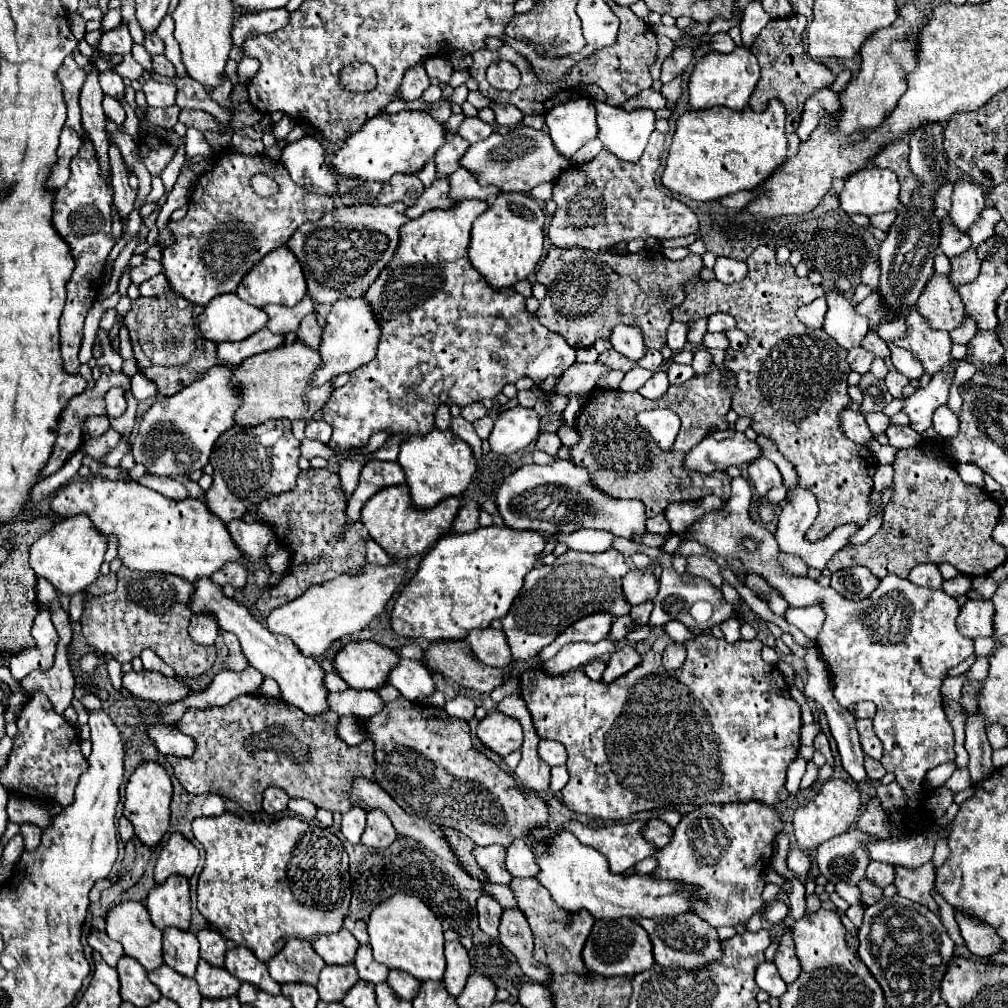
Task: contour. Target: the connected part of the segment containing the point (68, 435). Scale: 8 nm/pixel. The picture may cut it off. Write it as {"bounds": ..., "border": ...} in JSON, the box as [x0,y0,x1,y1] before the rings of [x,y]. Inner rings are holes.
{"bounds":[41,373,129,479],"border":[[[107,373],[107,375],[101,375],[99,385],[95,383],[93,389],[85,389],[81,395],[75,395],[69,401],[69,405],[61,413],[61,419],[59,419],[59,435],[57,435],[57,441],[55,441],[51,459],[49,459],[47,467],[41,471],[41,479],[45,479],[45,477],[53,475],[55,471],[59,471],[65,465],[65,461],[81,447],[81,443],[83,443],[83,431],[81,431],[81,427],[83,427],[83,421],[89,415],[107,415],[107,409],[105,409],[105,393],[111,387],[121,387],[123,391],[129,391],[129,377],[125,377],[123,373]]]}

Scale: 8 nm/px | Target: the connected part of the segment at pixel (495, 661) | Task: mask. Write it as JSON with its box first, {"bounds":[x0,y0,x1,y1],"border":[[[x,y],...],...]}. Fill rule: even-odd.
{"bounds":[467,629,511,669],"border":[[[475,629],[469,633],[467,637],[475,657],[481,663],[499,667],[499,669],[509,669],[511,663],[511,651],[507,647],[507,637],[503,635],[503,631],[495,631],[495,629]]]}

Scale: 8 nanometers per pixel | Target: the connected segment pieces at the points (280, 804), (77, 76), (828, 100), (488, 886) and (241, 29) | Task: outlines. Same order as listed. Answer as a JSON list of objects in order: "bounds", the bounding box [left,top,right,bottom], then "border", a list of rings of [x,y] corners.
[{"bounds":[263,787,289,813],"border":[[[269,787],[263,795],[263,809],[267,813],[279,813],[287,809],[287,803],[289,803],[289,795],[279,787]]]},{"bounds":[57,57,87,139],"border":[[[67,57],[63,61],[63,65],[59,67],[59,71],[57,71],[57,77],[59,77],[61,85],[63,85],[63,99],[65,99],[65,105],[67,105],[67,121],[65,121],[65,125],[75,129],[75,133],[79,133],[79,137],[85,139],[87,133],[81,127],[79,97],[86,80],[86,72],[77,67],[73,57]]]},{"bounds":[797,89,841,141],"border":[[[821,89],[815,95],[811,95],[805,103],[805,111],[801,117],[801,125],[797,129],[797,135],[801,141],[809,139],[809,135],[813,133],[813,129],[819,125],[819,121],[823,117],[827,117],[829,113],[837,113],[841,109],[839,97],[837,93],[831,93],[829,89]]]},{"bounds":[481,881,519,909],"border":[[[481,881],[481,887],[485,893],[489,893],[501,905],[501,909],[519,909],[515,903],[515,895],[511,895],[509,885],[497,885],[491,881]]]},{"bounds":[233,7,289,45],"border":[[[283,7],[273,11],[263,11],[257,15],[245,15],[245,17],[241,15],[233,29],[233,41],[235,45],[243,45],[249,33],[273,33],[285,27],[287,21],[289,21],[289,11]]]}]

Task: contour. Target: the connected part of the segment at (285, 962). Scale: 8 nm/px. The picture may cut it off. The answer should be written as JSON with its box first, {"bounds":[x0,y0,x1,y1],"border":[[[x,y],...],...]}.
{"bounds":[267,939,323,985],"border":[[[291,939],[267,963],[269,973],[277,983],[309,983],[315,985],[323,969],[323,959],[315,953],[309,941]]]}

